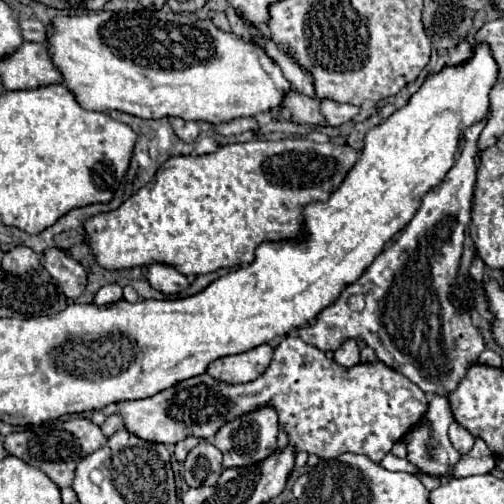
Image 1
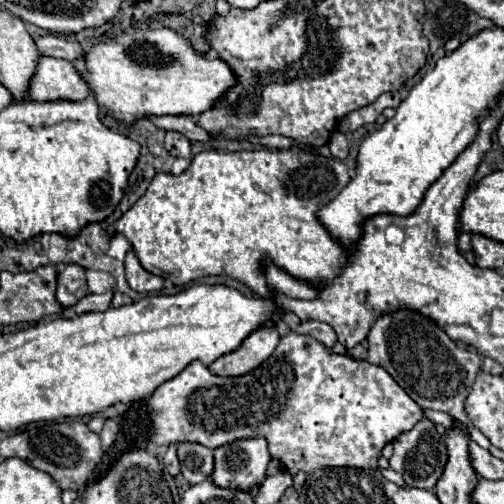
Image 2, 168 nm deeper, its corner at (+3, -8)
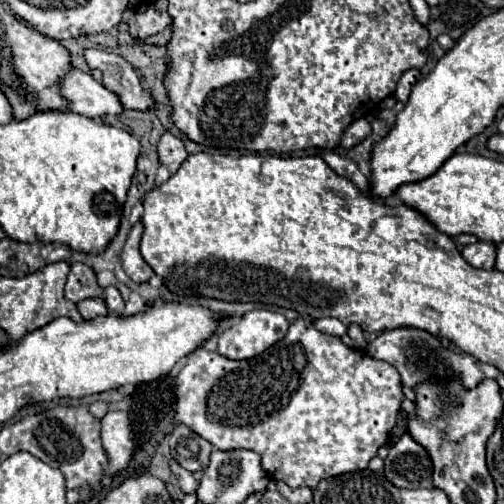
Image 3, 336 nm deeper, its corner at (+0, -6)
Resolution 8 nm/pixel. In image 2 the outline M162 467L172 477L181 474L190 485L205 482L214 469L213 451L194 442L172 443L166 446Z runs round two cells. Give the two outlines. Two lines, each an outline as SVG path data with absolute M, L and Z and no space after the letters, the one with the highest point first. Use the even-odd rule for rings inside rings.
M194 442L177 443L181 475L190 485L211 480L214 469L213 451Z
M177 443L166 446L166 451L162 457L162 467L172 477L181 474L181 466L177 456Z

